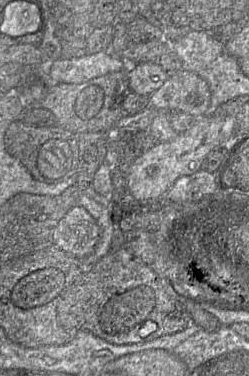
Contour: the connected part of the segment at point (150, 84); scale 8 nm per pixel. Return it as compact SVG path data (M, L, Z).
M157 61L130 64L128 66L128 89L143 96L150 96L169 78Z

